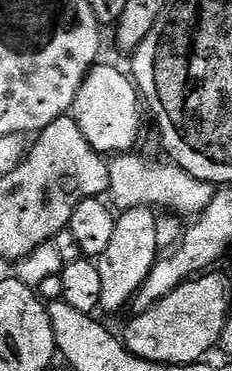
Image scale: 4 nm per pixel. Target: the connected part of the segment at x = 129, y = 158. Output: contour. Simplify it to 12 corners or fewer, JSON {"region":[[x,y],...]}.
{"region":[[138,154],[108,164],[108,200],[115,209],[174,204],[190,196],[202,215],[215,185],[167,163],[166,192]]}

